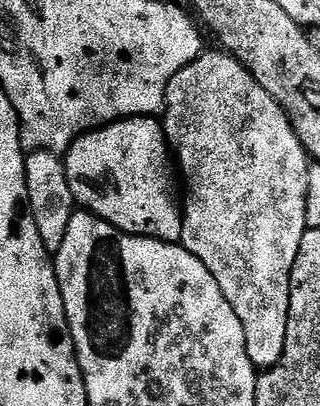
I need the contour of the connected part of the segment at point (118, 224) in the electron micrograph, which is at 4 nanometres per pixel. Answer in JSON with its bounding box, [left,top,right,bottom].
[63,116,183,244]

